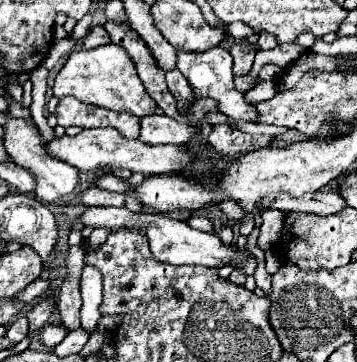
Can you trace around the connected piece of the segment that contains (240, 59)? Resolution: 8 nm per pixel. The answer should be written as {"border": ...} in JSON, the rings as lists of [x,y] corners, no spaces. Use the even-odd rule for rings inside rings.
{"border":[[[232,44],[230,48],[230,54],[234,58],[234,76],[242,76],[242,74],[248,74],[250,68],[252,68],[252,62],[254,62],[254,56],[256,56],[256,46],[242,46],[242,44]]]}

